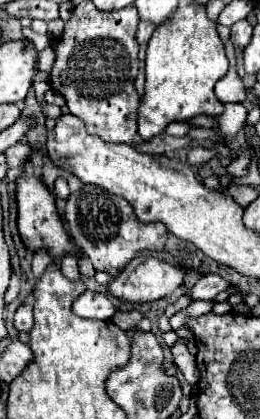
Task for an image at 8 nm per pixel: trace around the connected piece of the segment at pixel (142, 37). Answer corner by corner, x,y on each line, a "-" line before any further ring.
141,21
141,23
139,23
139,31
137,31
137,43
139,43
139,45
145,45
145,43
151,39
153,31
155,31
155,25
153,25
153,23

